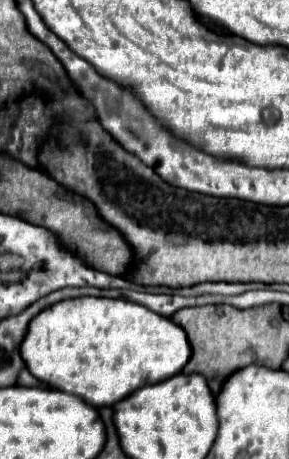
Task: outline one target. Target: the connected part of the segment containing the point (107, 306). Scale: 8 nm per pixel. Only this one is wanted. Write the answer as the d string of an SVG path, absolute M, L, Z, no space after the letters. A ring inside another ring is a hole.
M80 296L62 300L40 312L26 330L20 344L20 356L34 378L56 390L80 396L90 406L98 408L112 406L146 384L156 384L178 374L190 358L190 344L186 340L186 332L178 328L178 324L172 324L170 318L154 314L136 302L128 302L124 298Z

